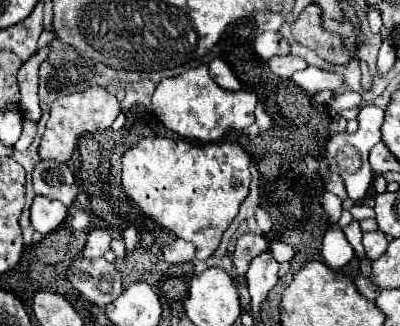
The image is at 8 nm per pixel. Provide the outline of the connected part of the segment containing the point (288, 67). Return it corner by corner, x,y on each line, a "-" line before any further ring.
285,55
285,57
273,57
269,59
269,67
275,75
283,77
283,79
289,79
295,71
301,71
307,67
307,61
303,57
297,57
297,55

